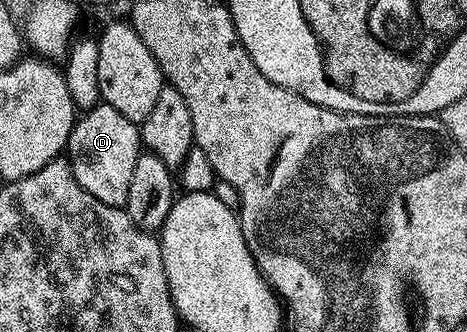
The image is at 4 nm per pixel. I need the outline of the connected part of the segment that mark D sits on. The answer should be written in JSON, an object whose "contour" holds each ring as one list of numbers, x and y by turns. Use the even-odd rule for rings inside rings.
{"contour":[[100,101,76,118,75,128,69,133,65,158,71,164,73,177,77,177,77,185,81,185,85,193,93,193,93,197,97,197,97,201,105,205,126,208,129,180,133,178,133,169,137,166,137,157,140,153,141,131,137,124,129,121,129,117,124,117,122,113,117,113,113,105]]}

